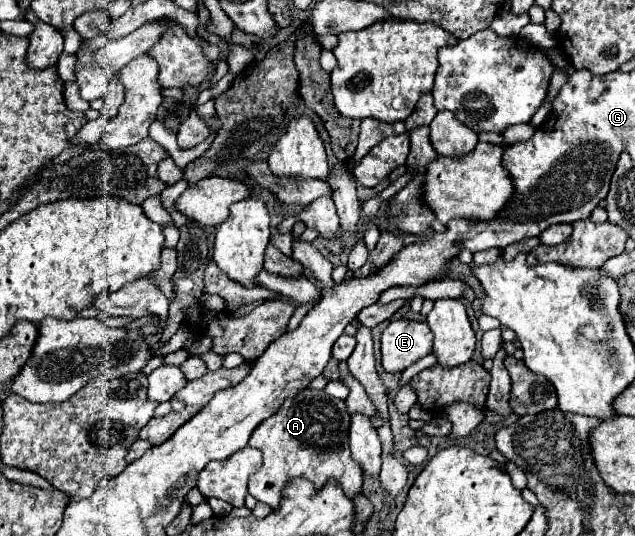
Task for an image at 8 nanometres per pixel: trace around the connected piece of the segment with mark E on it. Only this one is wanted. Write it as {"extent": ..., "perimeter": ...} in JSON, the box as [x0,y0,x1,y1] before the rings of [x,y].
{"extent":[380,319,432,373],"perimeter":[[[394,319],[382,333],[380,351],[382,367],[388,373],[400,373],[432,351],[432,331],[420,321]]]}

